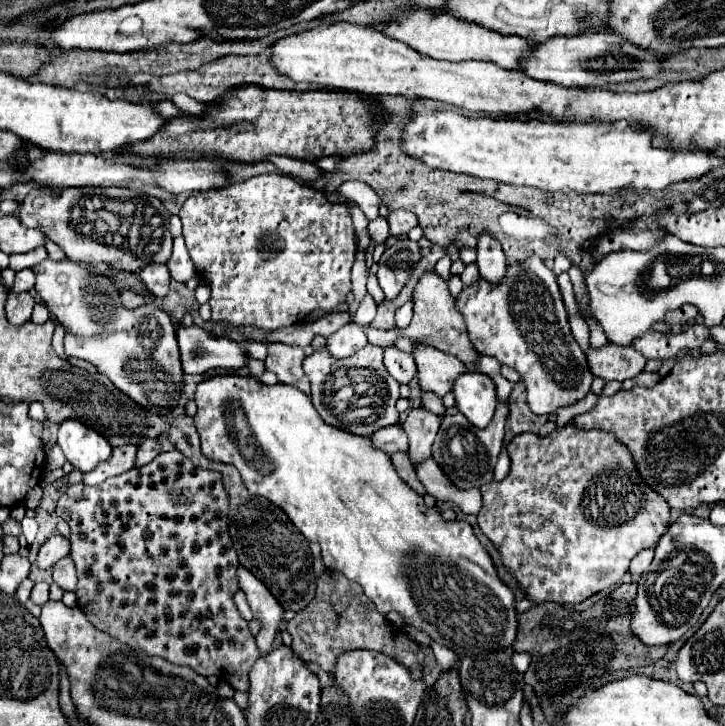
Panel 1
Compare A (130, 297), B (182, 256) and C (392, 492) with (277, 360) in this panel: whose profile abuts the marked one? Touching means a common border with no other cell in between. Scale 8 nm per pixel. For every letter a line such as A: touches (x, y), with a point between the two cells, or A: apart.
A: apart
B: apart
C: touches (294, 386)

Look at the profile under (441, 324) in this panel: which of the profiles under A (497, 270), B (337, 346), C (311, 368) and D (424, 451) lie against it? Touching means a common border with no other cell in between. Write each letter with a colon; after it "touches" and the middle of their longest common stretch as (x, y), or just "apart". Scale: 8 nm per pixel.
A: apart
B: touches (366, 335)
C: touches (376, 345)
D: apart

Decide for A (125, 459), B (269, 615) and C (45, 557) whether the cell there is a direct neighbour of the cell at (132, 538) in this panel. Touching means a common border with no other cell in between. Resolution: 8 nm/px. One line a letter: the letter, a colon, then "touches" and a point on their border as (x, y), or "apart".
A: touches (108, 478)
B: touches (257, 646)
C: touches (70, 547)

